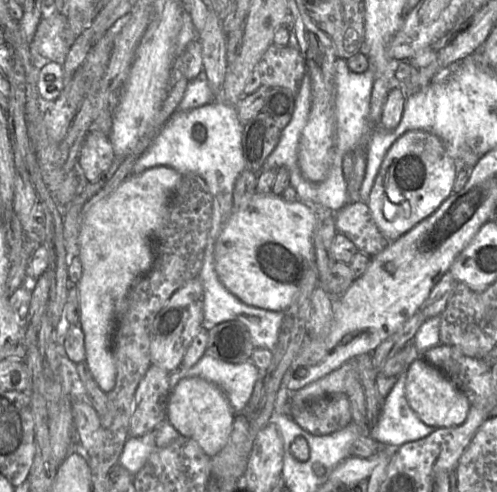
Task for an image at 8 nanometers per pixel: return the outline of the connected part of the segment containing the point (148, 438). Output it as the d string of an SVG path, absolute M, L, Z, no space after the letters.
M156 429L140 437L128 437L119 458L119 464L136 475L157 448L155 437Z

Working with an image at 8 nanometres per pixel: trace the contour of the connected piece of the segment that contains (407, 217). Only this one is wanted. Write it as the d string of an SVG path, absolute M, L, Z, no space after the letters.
M411 130L401 135L385 154L367 205L379 231L394 241L433 213L453 193L457 162L434 133Z

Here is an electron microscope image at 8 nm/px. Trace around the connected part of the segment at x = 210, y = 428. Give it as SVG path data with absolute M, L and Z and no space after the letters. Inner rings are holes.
M191 377L182 379L171 391L166 419L180 435L194 440L206 455L213 457L227 444L235 413L220 388L204 379Z

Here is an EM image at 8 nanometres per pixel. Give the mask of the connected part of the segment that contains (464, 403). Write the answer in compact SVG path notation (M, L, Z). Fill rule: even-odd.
M422 357L409 365L405 382L405 395L410 408L426 425L451 428L462 424L471 407L465 394L440 369Z

